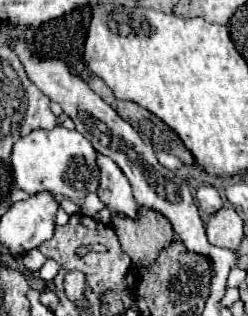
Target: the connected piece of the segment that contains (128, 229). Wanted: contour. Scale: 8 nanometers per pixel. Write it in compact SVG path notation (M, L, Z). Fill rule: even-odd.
M139 210L139 216L135 220L127 220L127 216L115 216L111 218L117 238L121 242L123 252L131 258L131 272L137 272L139 268L149 268L155 264L159 252L167 248L173 242L173 228L165 216L159 216L155 210Z

